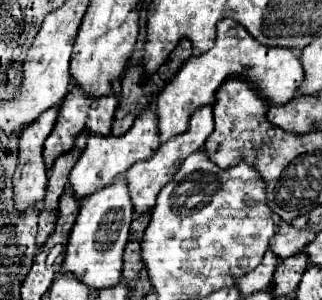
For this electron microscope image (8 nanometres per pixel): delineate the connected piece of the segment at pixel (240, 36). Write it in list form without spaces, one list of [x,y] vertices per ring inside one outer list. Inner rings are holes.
[[[222,19],[218,23],[216,45],[198,57],[190,57],[176,73],[176,77],[160,93],[156,107],[160,141],[166,143],[170,137],[184,133],[188,129],[192,113],[198,107],[212,105],[218,87],[230,77],[240,77],[252,83],[260,97],[268,103],[284,105],[296,95],[296,89],[304,79],[304,69],[294,51],[282,47],[264,47],[242,25],[238,25],[232,19]]]

